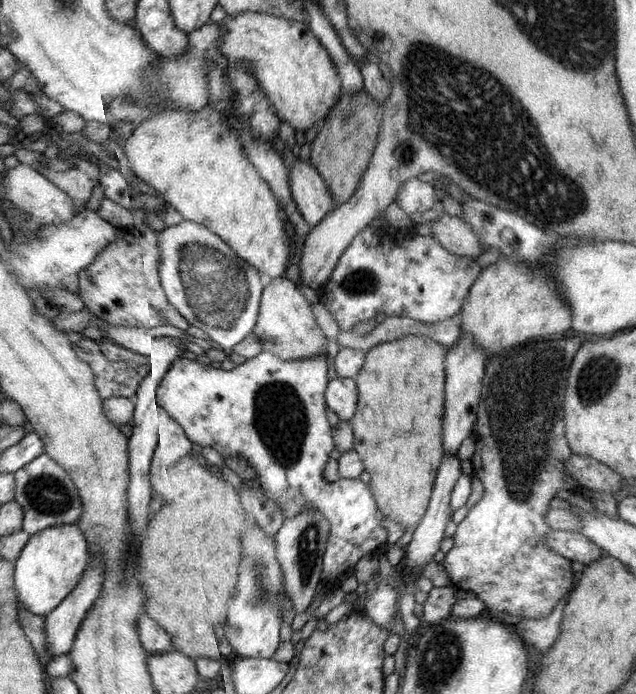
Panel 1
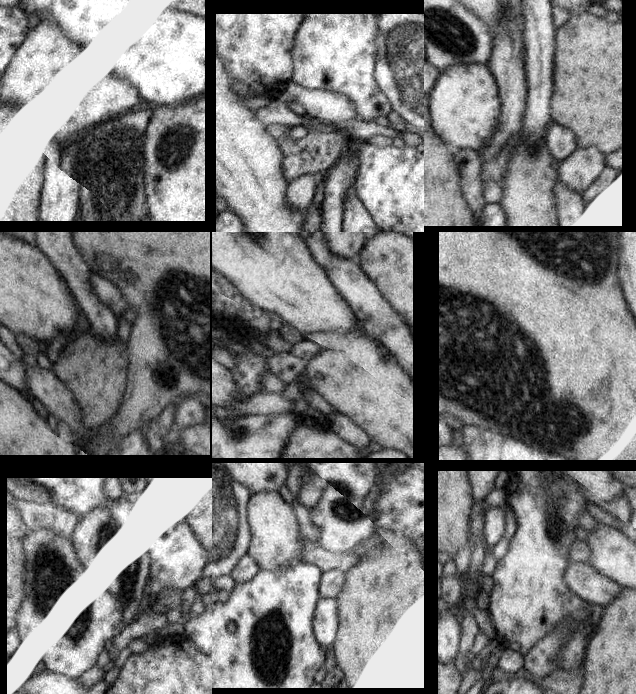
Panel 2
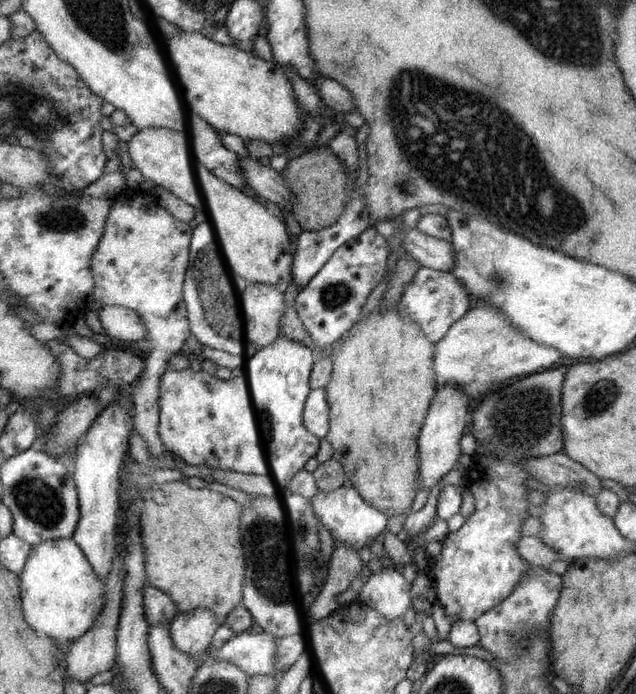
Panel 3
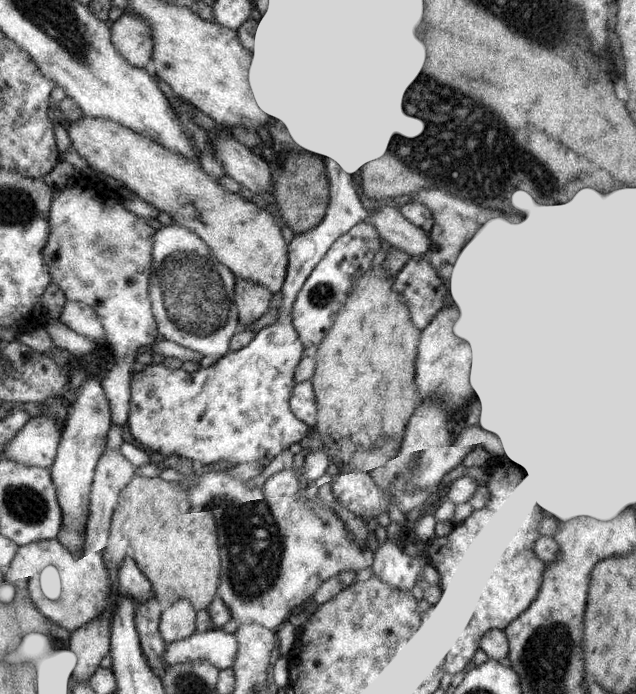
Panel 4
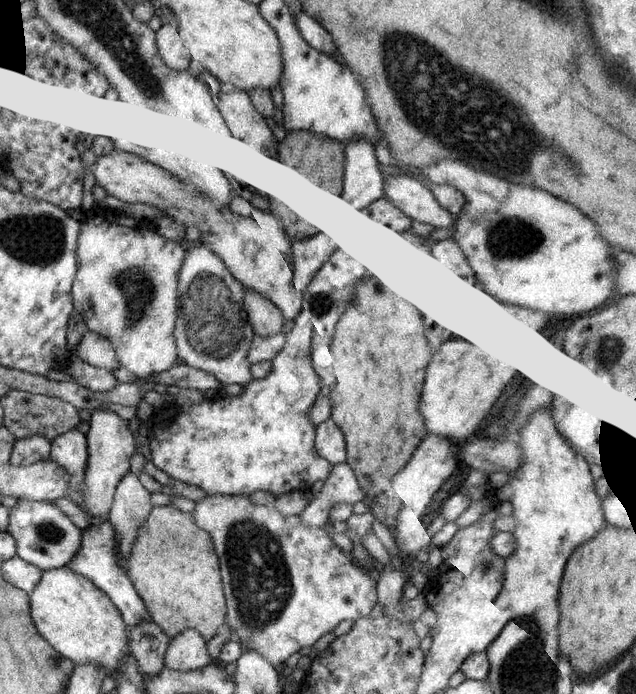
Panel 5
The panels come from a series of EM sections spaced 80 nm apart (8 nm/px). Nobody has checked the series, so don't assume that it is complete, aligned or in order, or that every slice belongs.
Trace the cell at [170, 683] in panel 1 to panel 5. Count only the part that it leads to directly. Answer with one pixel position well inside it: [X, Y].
[191, 651]

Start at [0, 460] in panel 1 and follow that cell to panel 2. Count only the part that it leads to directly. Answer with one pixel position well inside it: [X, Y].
[228, 229]

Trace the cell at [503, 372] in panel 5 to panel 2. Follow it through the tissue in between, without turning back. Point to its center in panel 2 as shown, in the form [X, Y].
[49, 69]

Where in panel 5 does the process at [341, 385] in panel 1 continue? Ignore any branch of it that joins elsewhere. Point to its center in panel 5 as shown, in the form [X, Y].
[331, 443]

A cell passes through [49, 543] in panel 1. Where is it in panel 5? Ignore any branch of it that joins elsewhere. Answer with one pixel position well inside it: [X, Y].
[74, 615]

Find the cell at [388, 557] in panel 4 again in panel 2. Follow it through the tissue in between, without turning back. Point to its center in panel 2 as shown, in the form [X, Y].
[444, 639]

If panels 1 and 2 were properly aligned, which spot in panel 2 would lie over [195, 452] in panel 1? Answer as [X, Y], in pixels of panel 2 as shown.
[600, 5]

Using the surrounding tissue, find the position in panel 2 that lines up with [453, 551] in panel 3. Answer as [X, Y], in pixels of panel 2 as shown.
[500, 579]

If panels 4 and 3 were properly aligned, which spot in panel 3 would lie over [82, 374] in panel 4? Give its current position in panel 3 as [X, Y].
[112, 374]

